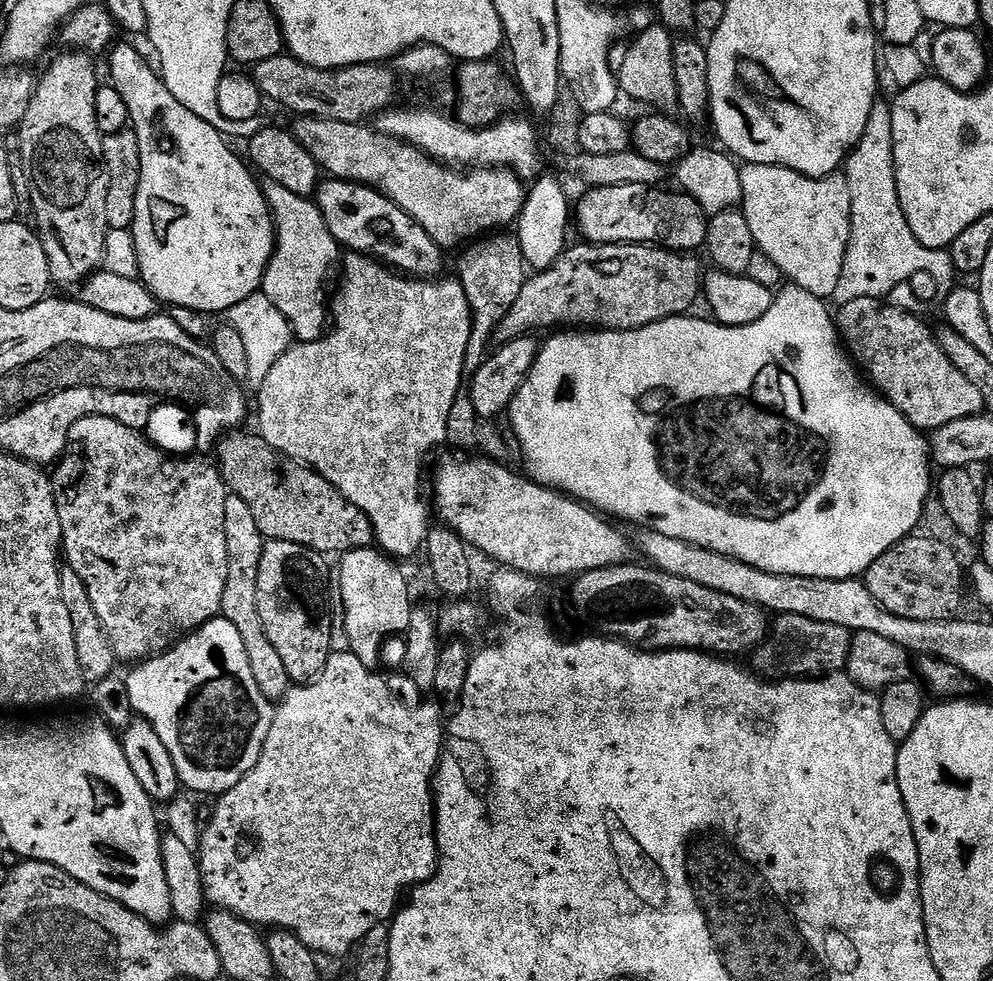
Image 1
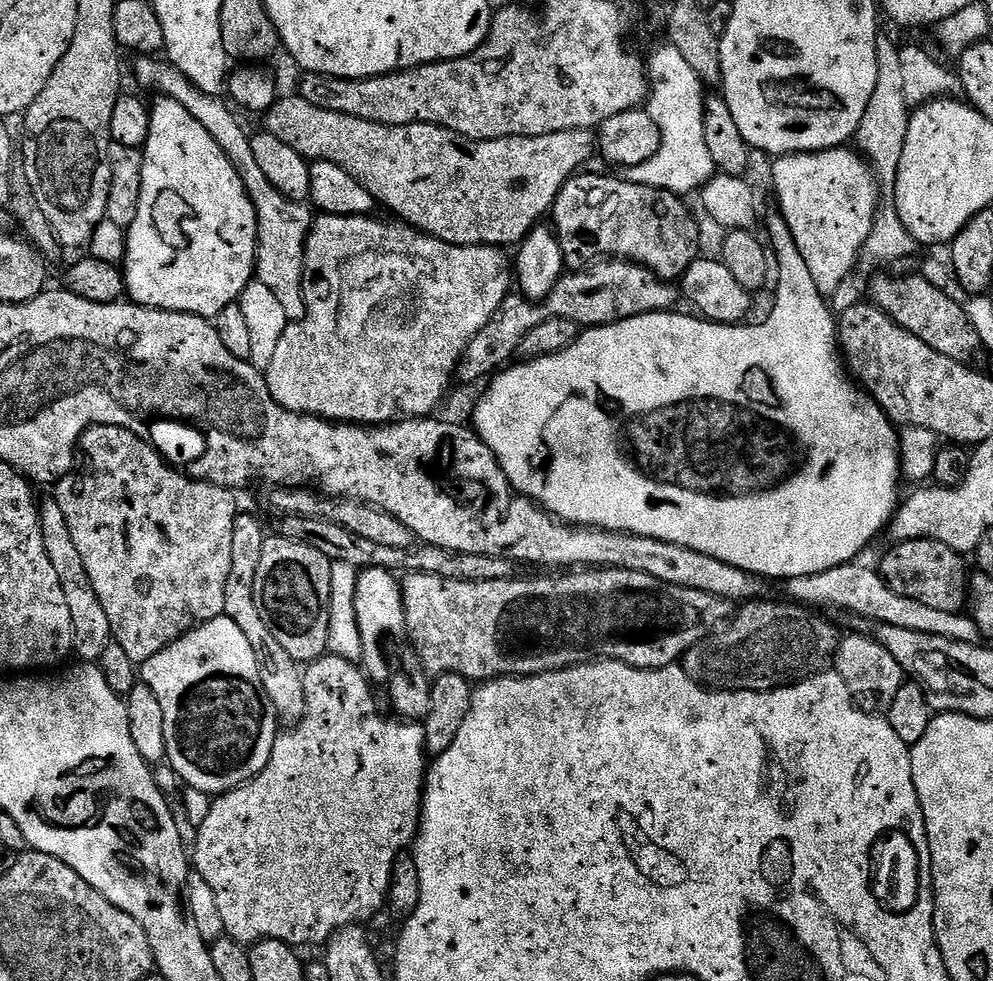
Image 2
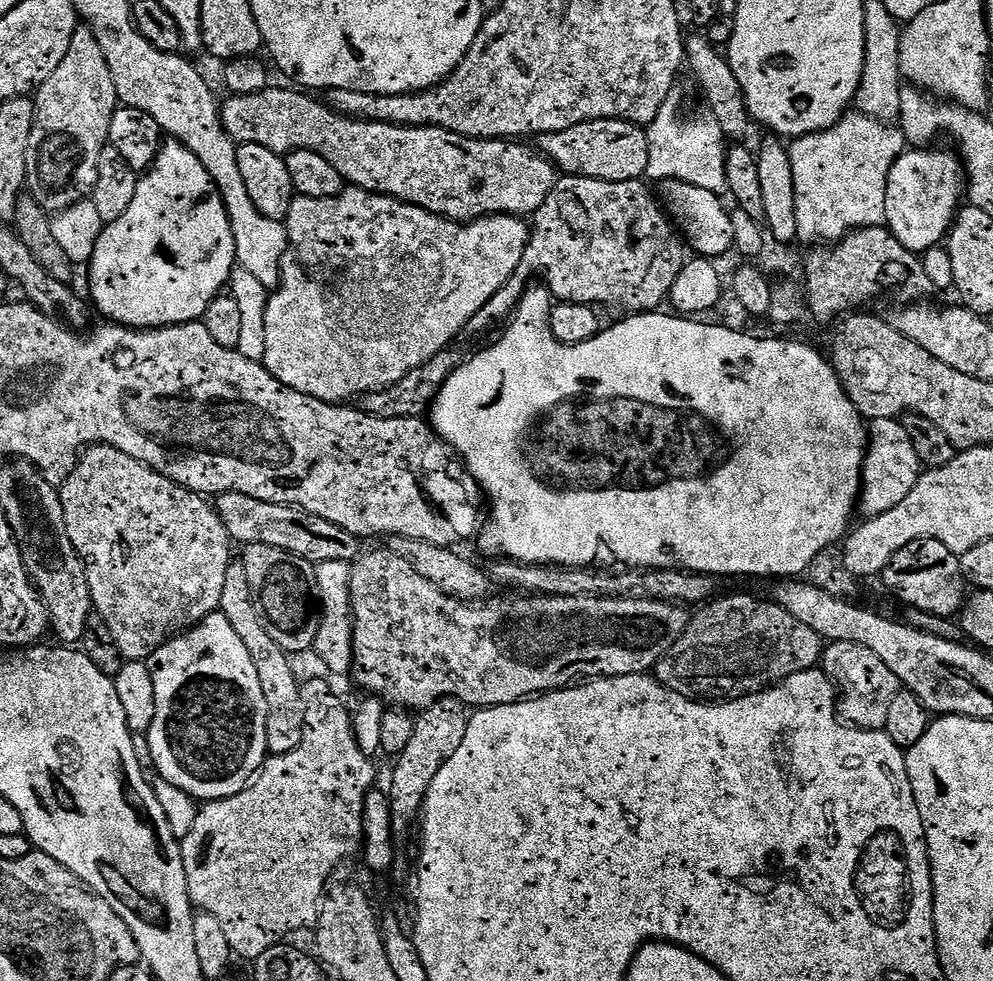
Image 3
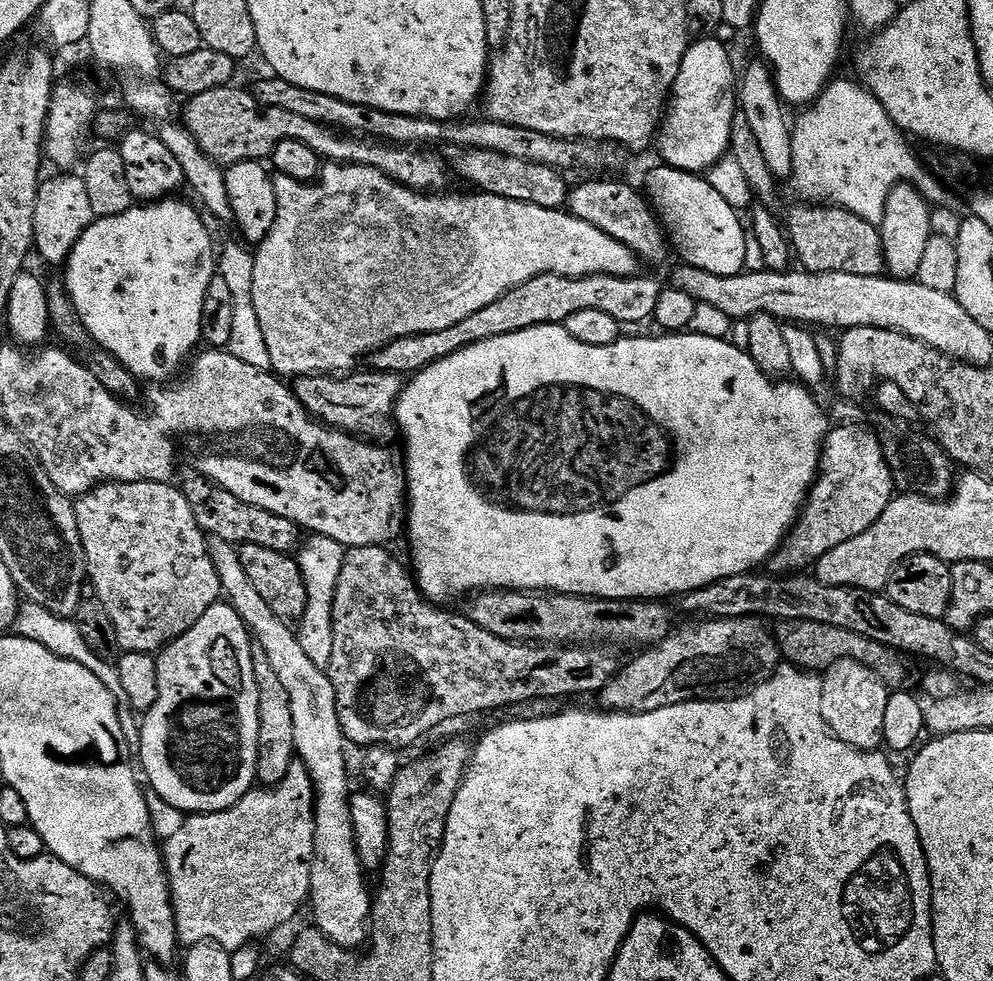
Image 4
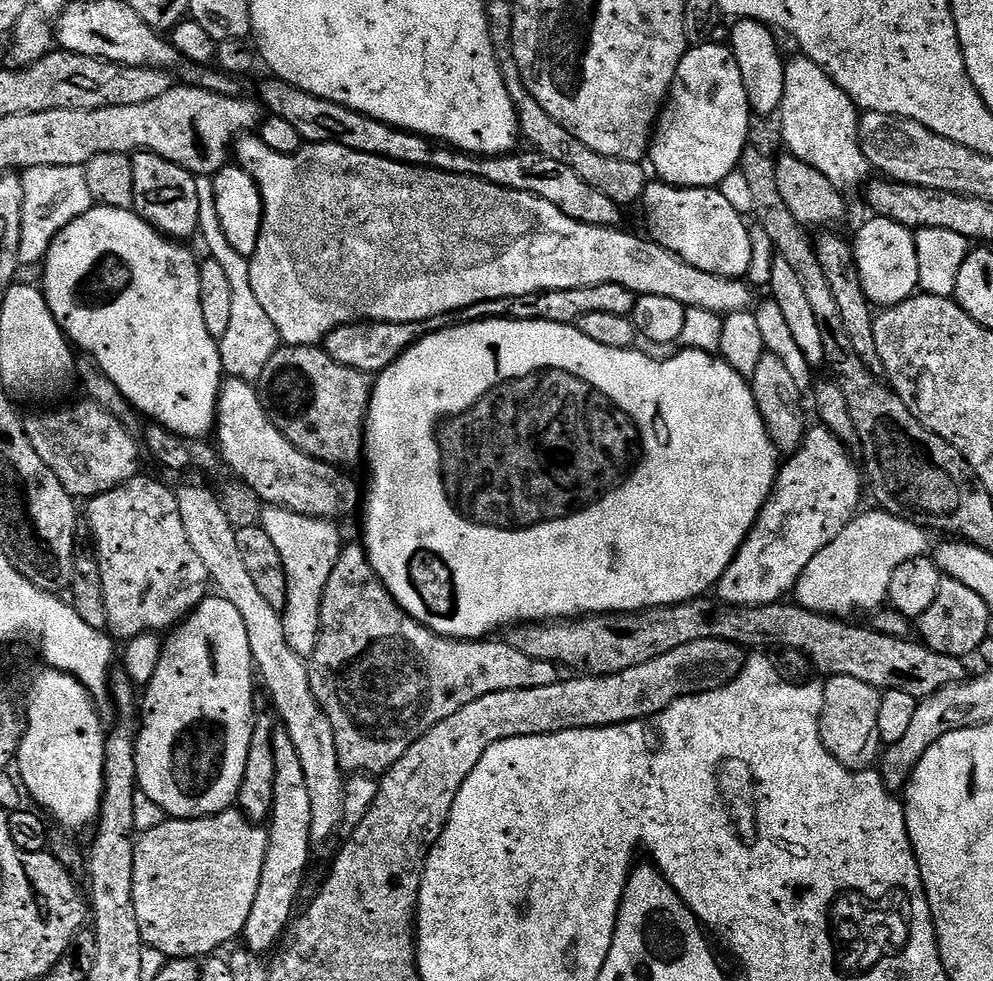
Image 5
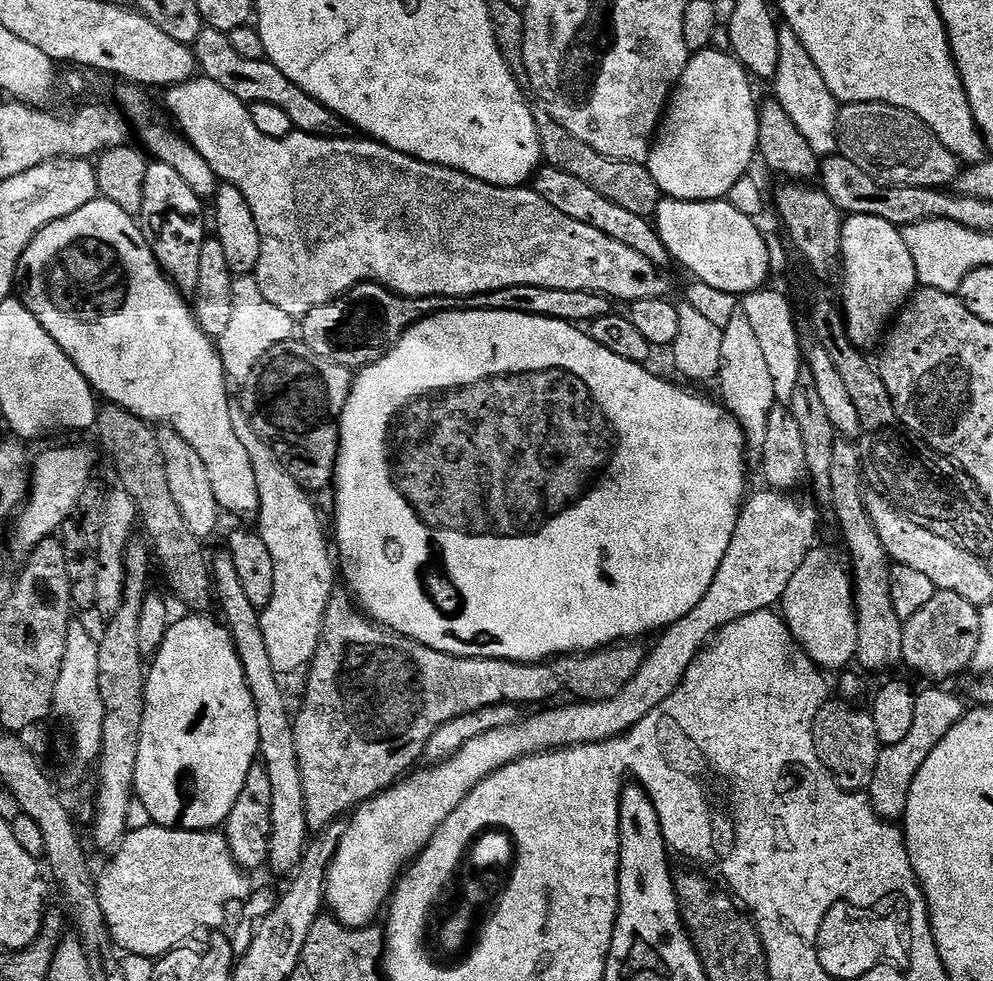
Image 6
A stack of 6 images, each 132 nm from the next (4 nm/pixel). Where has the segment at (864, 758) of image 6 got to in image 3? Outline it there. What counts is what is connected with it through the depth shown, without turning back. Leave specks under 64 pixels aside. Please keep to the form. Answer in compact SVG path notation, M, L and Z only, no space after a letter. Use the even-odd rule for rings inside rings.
M850 642L829 643L822 654L822 668L838 693L839 715L851 727L880 730L887 725L890 704L902 691L902 685L874 650Z

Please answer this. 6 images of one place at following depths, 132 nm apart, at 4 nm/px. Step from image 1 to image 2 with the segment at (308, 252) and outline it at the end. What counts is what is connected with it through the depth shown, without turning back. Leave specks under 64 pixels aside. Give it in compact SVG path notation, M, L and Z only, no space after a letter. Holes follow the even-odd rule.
M140 58L136 64L136 80L144 88L153 88L161 97L177 100L184 106L222 146L222 150L230 158L234 170L242 178L246 190L250 194L250 202L254 202L254 210L258 218L258 242L256 243L255 279L267 295L278 298L282 310L286 310L286 321L295 322L306 314L304 301L304 247L308 241L308 231L312 229L314 212L307 203L288 200L267 180L266 174L258 167L254 159L254 150L249 133L244 133L240 120L223 104L220 96L211 96L192 85L190 80L180 73L172 64L160 58Z

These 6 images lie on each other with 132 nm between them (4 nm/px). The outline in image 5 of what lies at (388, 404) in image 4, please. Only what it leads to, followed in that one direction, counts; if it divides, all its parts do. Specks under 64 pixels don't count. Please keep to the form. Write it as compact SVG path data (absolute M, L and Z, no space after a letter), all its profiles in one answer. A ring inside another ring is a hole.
M282 346L274 354L274 358L266 361L266 370L262 377L262 396L266 401L266 407L272 413L272 421L276 423L278 428L282 430L282 434L286 434L286 438L290 438L290 442L299 452L304 452L307 456L313 456L316 460L329 466L340 466L336 464L356 464L361 463L362 457L366 452L366 425L368 423L368 402L372 399L373 377L366 372L359 372L350 366L342 366L338 362L334 362L334 358L330 358L323 347L313 346L310 348L293 348L291 346Z

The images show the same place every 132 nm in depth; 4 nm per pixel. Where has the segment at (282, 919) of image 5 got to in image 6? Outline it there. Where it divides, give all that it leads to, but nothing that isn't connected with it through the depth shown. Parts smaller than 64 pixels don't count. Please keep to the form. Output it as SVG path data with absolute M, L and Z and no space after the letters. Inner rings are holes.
M220 550L216 557L211 557L210 571L218 608L220 604L224 611L223 623L232 636L236 653L242 662L246 686L254 698L254 710L258 714L258 760L270 777L270 850L267 867L272 868L274 875L288 878L298 868L310 841L306 822L306 796L302 794L302 770L298 766L298 746L294 746L294 720L290 712L288 716L288 704L284 701L283 690L280 689L281 677L274 670L274 666L270 666L266 638L262 638L261 609L254 607L250 598L242 591L242 581L238 578L234 558L230 558L227 550Z

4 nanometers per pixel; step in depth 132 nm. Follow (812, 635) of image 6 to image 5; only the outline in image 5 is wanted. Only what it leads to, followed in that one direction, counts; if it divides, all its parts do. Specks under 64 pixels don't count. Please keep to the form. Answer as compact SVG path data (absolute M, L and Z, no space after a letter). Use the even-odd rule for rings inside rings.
M883 510L875 511L861 511L826 550L814 554L810 566L802 570L802 578L796 583L795 603L823 616L852 618L855 612L875 613L887 601L890 574L894 574L902 562L910 562L910 558L929 551L929 533L910 520Z

